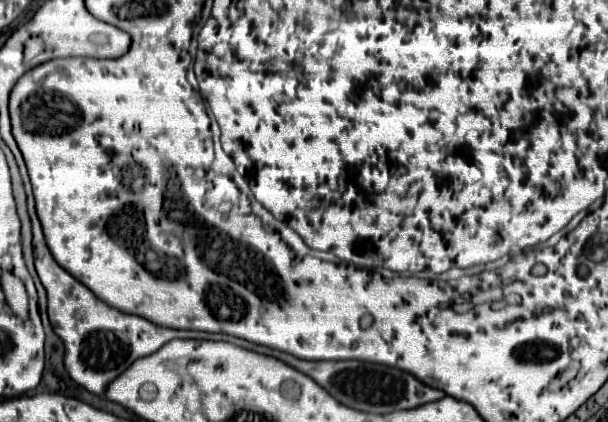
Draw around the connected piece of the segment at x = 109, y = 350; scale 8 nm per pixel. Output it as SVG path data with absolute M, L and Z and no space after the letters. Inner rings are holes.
M30 213L30 219L32 219L32 233L34 233L32 245L36 257L36 271L40 275L42 285L48 291L48 317L54 327L54 333L64 343L66 349L64 365L72 381L76 381L90 393L102 395L106 385L114 381L124 369L128 369L138 357L158 351L162 345L166 345L172 339L190 337L190 331L160 327L144 317L122 313L110 307L108 303L100 301L92 291L88 291L86 285L76 281L66 269L62 269L54 261L44 241L44 233L36 213Z

